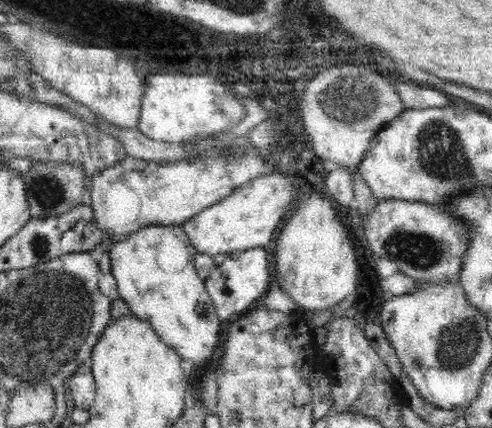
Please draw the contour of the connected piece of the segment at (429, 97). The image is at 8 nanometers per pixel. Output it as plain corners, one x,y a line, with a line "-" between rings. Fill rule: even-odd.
396,82
393,86
406,109
440,108
446,104
456,104
456,102
450,102
450,98
446,98
446,93
439,90
426,90
426,88
412,86
406,82

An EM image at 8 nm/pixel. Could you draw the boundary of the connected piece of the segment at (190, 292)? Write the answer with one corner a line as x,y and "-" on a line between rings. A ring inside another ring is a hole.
145,225
118,239
104,238
104,242
109,245
105,255
111,264
110,272
116,282
117,297
128,304
129,310
135,316
147,320
160,339
180,357
192,360
195,364
208,362
220,342
222,324
216,315
212,299
206,292
205,280
197,274
192,264
195,249
189,244
181,226

